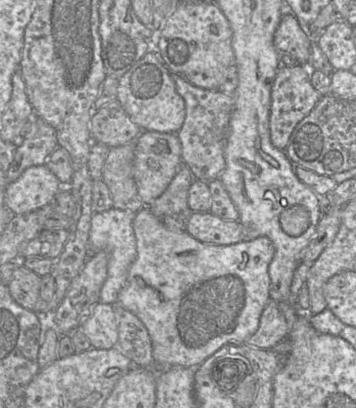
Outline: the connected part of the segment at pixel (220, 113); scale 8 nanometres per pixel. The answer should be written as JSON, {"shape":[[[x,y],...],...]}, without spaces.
{"shape":[[[171,73],[171,77],[175,83],[176,91],[185,101],[185,120],[176,133],[181,144],[182,162],[188,166],[195,179],[206,182],[219,179],[226,167],[224,152],[234,106],[234,96],[220,90],[197,87],[177,74]]]}

